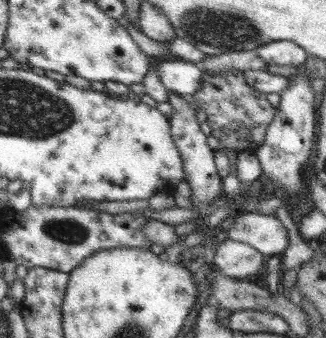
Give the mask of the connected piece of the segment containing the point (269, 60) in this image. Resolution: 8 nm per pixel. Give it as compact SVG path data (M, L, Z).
M273 41L260 44L256 54L268 65L302 66L308 60L308 53L291 41Z

